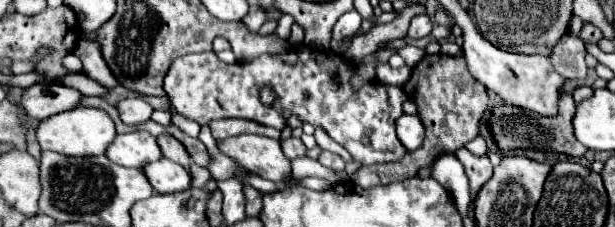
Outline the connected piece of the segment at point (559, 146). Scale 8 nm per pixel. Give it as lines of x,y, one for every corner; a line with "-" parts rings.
563,94
559,100
559,114
553,118
543,118
533,112
501,104
493,110
489,124
491,124
493,136
503,152
513,150
513,148
535,148
535,150
551,150
551,152
569,154
573,158
581,158
587,152
587,148
583,148
583,144
579,144
575,140
573,124
571,124
573,116
575,116
575,102
569,94

